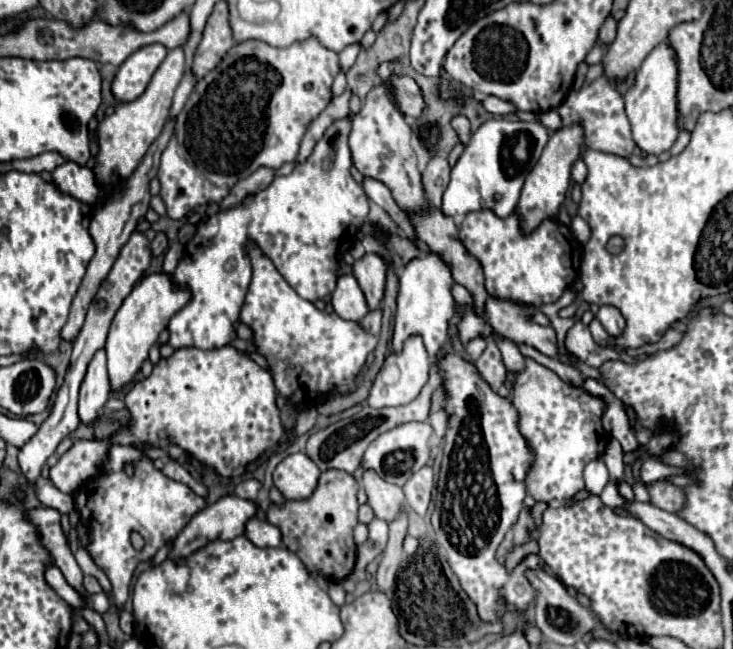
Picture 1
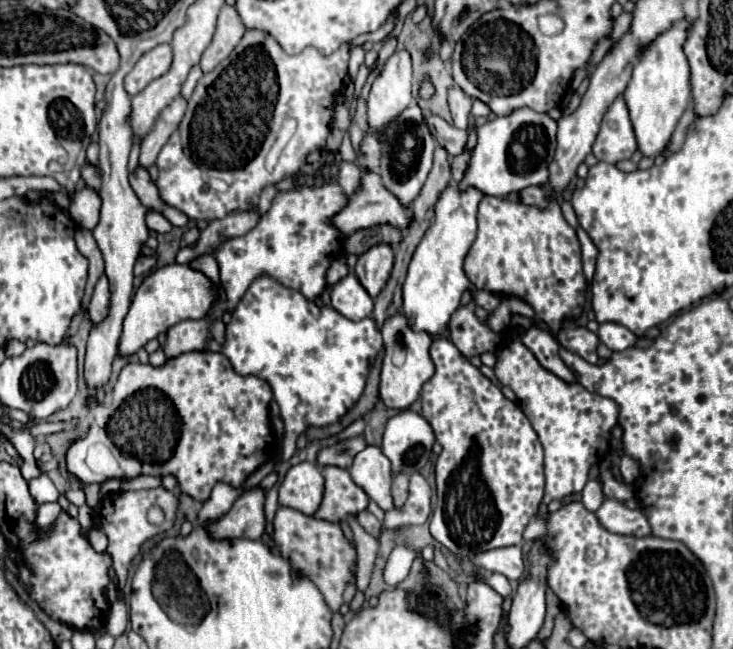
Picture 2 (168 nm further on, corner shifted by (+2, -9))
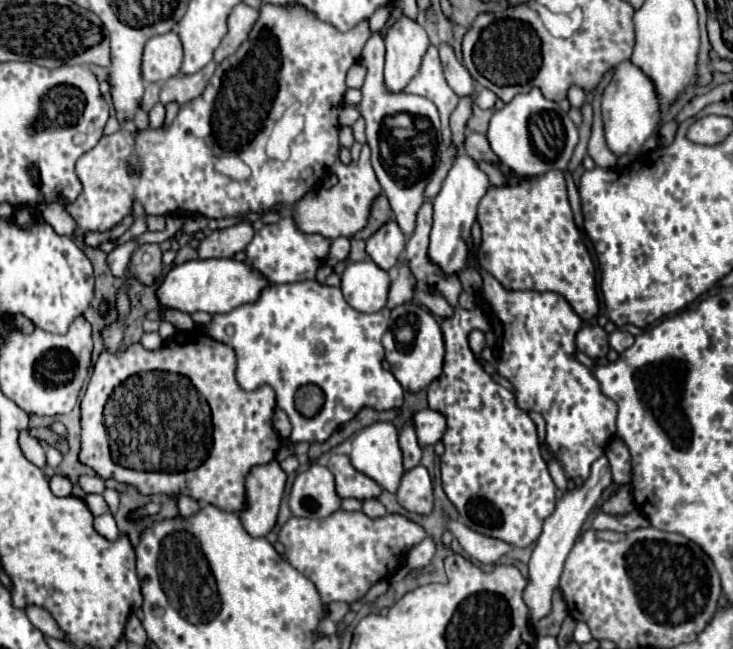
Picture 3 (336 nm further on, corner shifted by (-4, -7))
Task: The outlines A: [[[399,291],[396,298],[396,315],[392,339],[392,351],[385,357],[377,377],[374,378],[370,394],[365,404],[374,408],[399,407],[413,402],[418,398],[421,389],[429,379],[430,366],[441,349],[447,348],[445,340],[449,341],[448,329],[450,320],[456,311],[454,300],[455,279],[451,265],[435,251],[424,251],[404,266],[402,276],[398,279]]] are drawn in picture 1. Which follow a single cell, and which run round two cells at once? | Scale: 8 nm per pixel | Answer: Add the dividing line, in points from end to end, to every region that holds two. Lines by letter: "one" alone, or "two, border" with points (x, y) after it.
A: two, border (392, 351), (398, 350), (412, 334), (417, 333), (424, 343), (426, 352), (433, 358)

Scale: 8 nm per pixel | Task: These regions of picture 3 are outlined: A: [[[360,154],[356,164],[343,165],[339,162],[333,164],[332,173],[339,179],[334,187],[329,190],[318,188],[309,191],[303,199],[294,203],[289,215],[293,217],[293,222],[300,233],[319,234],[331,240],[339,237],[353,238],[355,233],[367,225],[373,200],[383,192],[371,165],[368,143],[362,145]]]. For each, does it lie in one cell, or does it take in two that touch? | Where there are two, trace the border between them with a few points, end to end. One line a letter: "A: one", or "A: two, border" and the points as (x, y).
A: one

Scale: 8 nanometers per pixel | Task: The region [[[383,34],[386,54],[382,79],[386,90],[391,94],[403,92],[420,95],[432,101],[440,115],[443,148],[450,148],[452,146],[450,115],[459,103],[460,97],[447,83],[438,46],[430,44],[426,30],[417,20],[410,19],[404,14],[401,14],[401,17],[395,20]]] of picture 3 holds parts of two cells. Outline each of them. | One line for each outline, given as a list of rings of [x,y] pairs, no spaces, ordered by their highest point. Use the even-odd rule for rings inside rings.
[[[404,14],[383,34],[386,54],[382,79],[388,92],[401,94],[419,71],[430,41],[424,27]]]
[[[429,44],[419,71],[402,92],[420,95],[435,104],[440,115],[443,148],[450,148],[452,146],[450,115],[459,103],[460,97],[447,83],[438,46]]]

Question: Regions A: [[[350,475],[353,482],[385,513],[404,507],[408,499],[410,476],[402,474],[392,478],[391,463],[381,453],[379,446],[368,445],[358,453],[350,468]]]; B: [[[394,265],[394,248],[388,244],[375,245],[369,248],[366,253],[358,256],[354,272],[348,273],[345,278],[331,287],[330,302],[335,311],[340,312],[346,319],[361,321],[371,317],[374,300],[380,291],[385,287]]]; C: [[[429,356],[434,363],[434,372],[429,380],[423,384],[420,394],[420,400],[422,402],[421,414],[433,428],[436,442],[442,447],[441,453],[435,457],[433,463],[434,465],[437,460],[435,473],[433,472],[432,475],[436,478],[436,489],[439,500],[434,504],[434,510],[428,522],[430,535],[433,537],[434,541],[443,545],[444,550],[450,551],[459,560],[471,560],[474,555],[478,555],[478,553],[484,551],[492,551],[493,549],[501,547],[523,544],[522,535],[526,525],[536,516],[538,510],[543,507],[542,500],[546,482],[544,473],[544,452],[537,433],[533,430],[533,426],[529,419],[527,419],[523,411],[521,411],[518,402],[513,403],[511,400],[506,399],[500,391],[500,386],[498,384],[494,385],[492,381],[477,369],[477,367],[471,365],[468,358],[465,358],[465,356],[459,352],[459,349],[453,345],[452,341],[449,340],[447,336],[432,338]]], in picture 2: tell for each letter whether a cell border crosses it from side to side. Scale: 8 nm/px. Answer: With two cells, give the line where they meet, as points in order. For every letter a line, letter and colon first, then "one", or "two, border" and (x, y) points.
A: two, border (393, 478), (391, 481), (391, 497), (394, 507)
B: two, border (354, 272), (353, 274), (358, 282), (374, 299)
C: one

